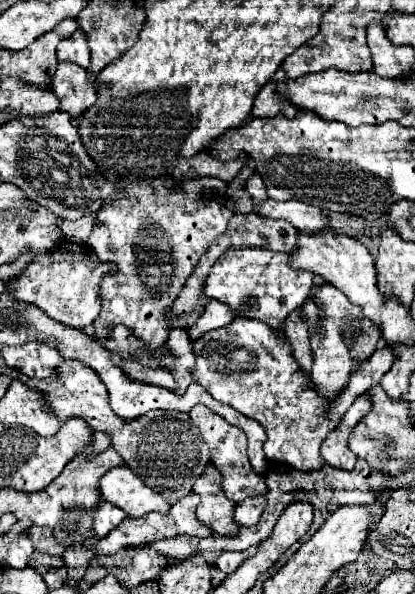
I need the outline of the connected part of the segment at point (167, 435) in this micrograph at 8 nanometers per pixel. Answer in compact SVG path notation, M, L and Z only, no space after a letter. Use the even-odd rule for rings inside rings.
M66 360L58 366L56 378L36 380L22 378L30 388L38 388L48 396L52 412L58 420L68 422L70 418L82 418L94 432L110 434L112 446L130 466L130 470L142 478L146 486L158 492L192 492L194 480L202 474L208 462L208 446L202 442L202 434L198 434L198 426L194 426L190 414L172 412L172 410L150 410L144 416L134 420L124 420L114 414L108 400L108 390L102 384L100 376L84 366L78 360Z

